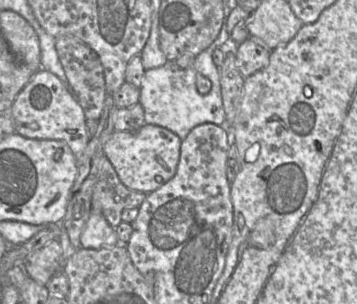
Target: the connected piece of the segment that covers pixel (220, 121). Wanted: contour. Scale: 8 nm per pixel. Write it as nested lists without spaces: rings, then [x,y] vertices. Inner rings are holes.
[[[208,47],[196,55],[191,68],[180,69],[173,62],[167,61],[161,67],[145,70],[139,87],[139,102],[144,109],[146,124],[167,128],[182,140],[194,127],[204,123],[213,123],[228,130],[222,102],[219,67],[213,61],[215,50],[215,47]],[[197,74],[211,81],[211,89],[206,95],[200,94],[197,90]]]

